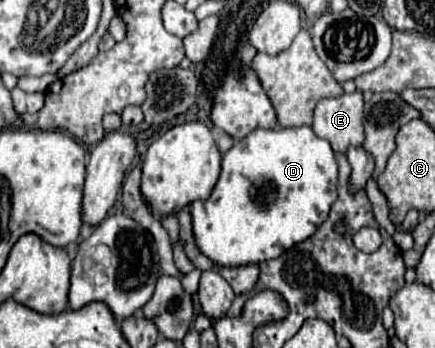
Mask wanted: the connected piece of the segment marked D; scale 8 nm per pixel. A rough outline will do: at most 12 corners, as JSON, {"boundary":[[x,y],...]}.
{"boundary":[[310,126],[256,128],[192,202],[224,266],[278,258],[328,218],[338,168]]}

